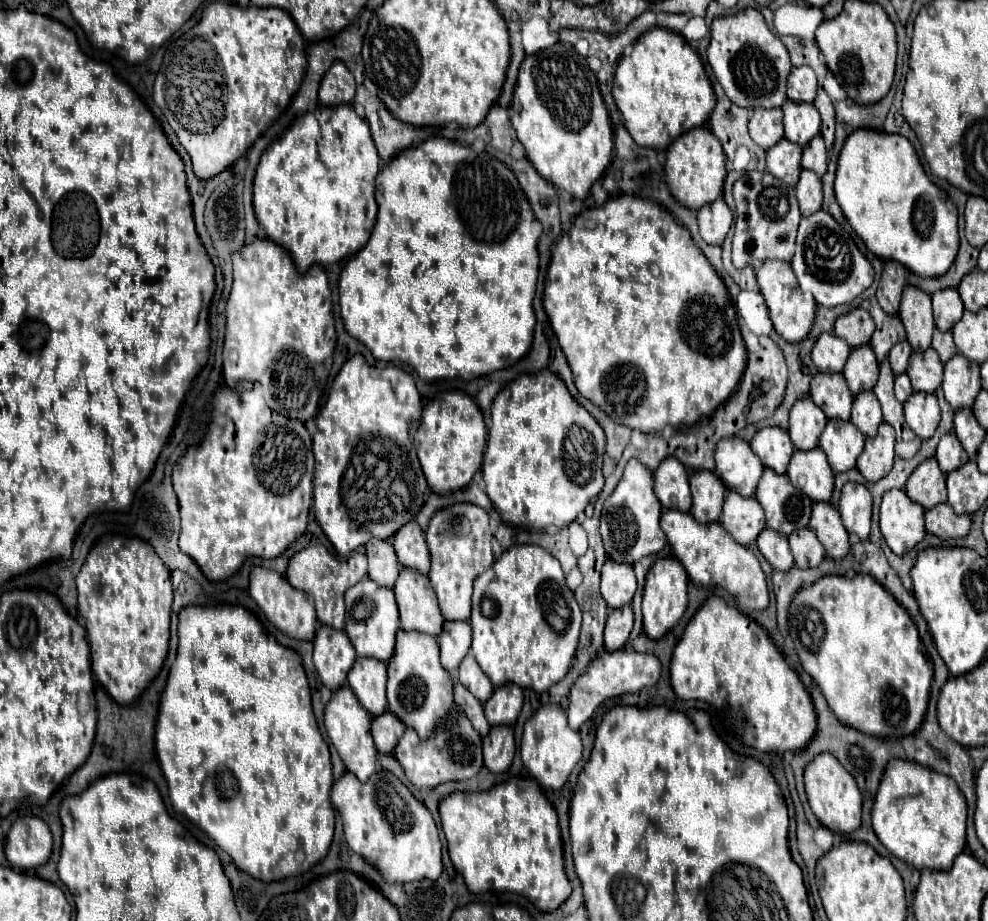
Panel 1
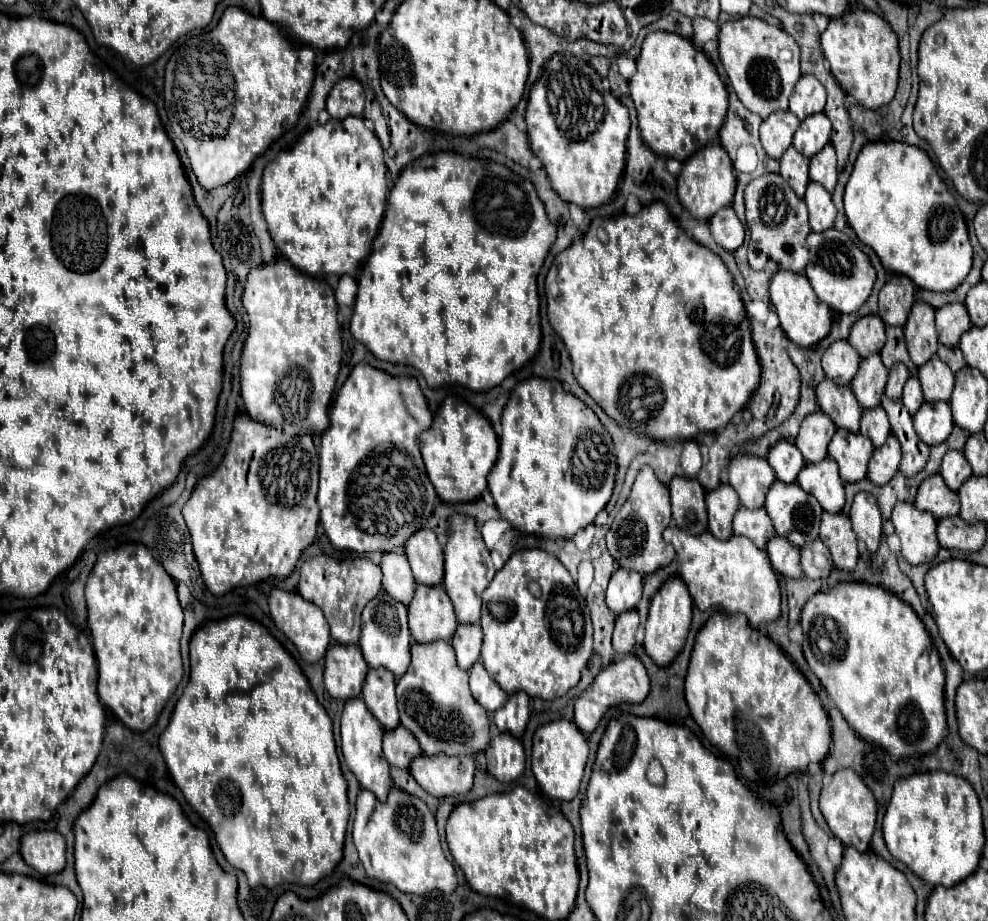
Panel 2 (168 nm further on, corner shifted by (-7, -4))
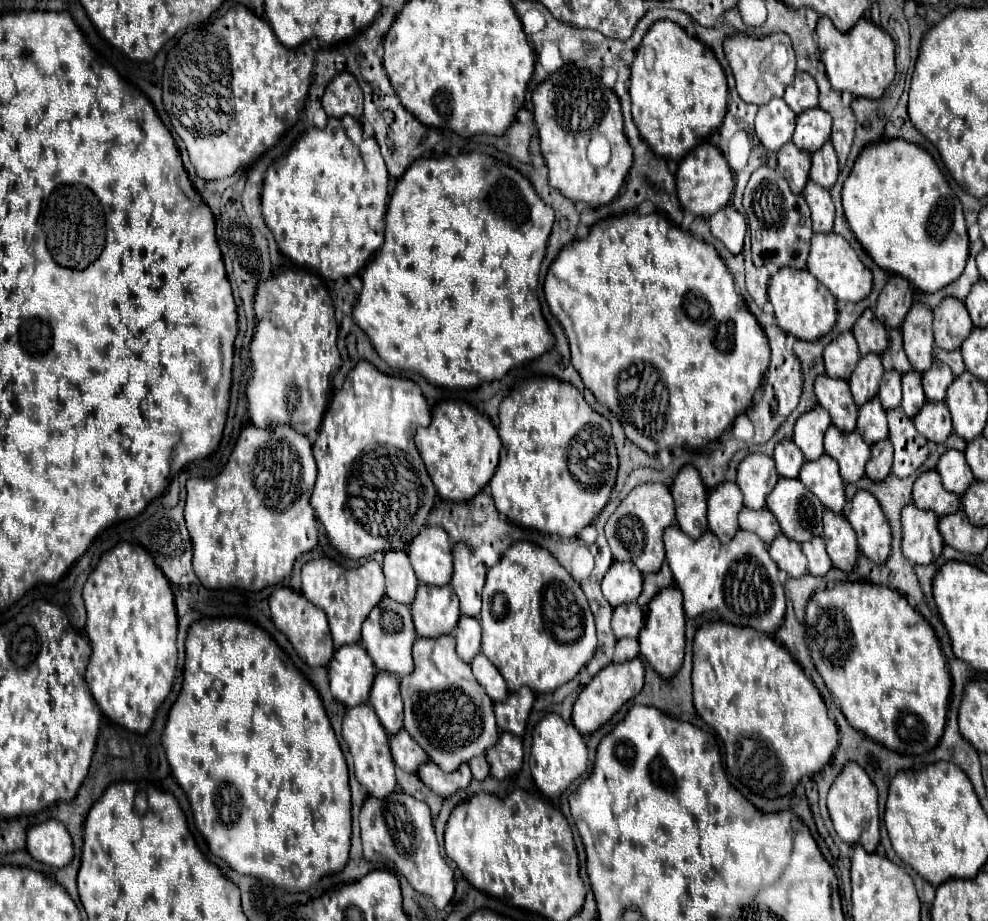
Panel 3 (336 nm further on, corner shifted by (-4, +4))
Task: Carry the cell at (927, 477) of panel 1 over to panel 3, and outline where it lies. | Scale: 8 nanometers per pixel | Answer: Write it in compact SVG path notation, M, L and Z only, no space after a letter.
M927 470L919 474L913 486L913 500L919 510L931 510L937 516L947 516L959 510L959 496L947 492L941 484L941 478L935 470Z

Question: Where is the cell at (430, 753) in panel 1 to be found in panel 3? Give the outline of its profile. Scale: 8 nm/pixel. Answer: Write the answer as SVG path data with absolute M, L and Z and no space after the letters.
M427 762L427 764L423 764L423 768L417 770L417 776L421 776L425 786L441 798L447 798L459 790L465 790L473 780L467 764L463 764L463 770L447 774L447 772L441 772L441 768L437 768L437 764Z

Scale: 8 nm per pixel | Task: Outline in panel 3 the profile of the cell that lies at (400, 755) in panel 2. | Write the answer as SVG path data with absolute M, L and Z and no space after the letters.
M401 730L401 732L397 732L397 736L389 738L389 748L391 748L395 764L405 772L415 774L417 768L421 764L425 764L425 760L429 760L425 750L405 730Z

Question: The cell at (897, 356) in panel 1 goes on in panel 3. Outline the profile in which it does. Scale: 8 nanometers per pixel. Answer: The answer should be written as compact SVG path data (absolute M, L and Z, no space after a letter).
M885 372L879 388L879 400L885 410L897 408L901 404L901 376L897 372Z

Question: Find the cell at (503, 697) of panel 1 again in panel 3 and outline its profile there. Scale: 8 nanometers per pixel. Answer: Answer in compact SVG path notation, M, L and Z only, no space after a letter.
M521 688L519 692L511 692L507 700L495 704L495 716L497 716L497 726L501 732L511 732L515 736L525 734L527 718L533 708L535 694L529 688Z

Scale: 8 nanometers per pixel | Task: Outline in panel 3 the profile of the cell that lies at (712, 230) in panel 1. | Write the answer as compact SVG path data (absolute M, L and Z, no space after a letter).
M729 204L721 212L709 218L711 234L725 244L731 254L739 254L743 250L743 238L747 232L745 218Z

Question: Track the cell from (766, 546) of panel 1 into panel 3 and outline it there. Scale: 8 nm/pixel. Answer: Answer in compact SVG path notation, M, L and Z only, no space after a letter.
M785 534L777 536L777 540L773 540L773 544L769 546L769 554L773 558L773 562L787 572L787 576L797 578L807 574L807 558L801 552L801 544L789 540Z

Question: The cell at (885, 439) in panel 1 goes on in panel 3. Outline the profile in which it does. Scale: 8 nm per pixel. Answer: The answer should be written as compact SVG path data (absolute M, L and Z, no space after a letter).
M881 440L871 446L871 460L867 464L867 476L873 482L881 482L889 476L893 466L893 446L889 440Z

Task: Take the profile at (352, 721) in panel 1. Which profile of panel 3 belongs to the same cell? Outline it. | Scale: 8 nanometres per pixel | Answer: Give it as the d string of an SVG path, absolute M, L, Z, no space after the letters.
M359 704L347 710L343 718L343 738L347 740L349 750L353 754L355 778L367 788L369 796L385 798L391 792L395 792L397 780L395 780L395 764L389 750L389 734L385 732L385 728L381 728L381 722L377 720L377 714L369 704Z

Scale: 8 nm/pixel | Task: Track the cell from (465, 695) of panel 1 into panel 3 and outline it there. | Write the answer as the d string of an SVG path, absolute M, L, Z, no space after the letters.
M477 756L469 762L469 768L473 772L473 778L475 780L485 780L489 776L489 766L487 766L487 760L485 756Z

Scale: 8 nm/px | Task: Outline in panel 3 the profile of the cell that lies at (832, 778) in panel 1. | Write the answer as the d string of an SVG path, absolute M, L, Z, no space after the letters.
M847 764L843 772L835 778L829 796L827 796L827 808L835 826L835 832L839 838L847 844L859 844L867 852L875 852L881 834L879 834L879 806L877 806L877 786L869 780L867 772L863 768L857 768L857 764Z

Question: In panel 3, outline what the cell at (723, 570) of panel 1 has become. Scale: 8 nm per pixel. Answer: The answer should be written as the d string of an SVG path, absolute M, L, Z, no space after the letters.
M669 526L665 530L663 542L665 542L665 560L673 572L675 586L683 594L683 608L685 608L685 614L689 618L697 618L703 612L717 610L717 614L723 620L727 620L735 626L749 626L761 634L773 634L783 624L785 594L783 594L783 586L781 586L779 576L777 576L779 568L771 560L767 546L753 532L739 530L733 536L733 540L727 546L723 546L717 540L717 536L713 536L713 532L709 532L709 530L699 540L693 540L693 538L685 536L685 532L681 532L681 528Z

